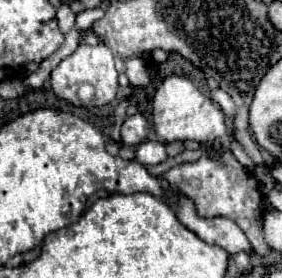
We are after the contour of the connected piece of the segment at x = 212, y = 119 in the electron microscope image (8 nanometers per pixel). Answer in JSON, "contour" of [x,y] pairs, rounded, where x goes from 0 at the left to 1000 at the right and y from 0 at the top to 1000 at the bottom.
{"contour":[[[592,273],[543,345],[543,464],[521,496],[578,518],[621,504],[699,504],[748,525],[762,525],[762,504],[777,504],[784,547],[819,540],[819,511],[833,504],[833,475],[812,475],[805,439],[826,439],[826,424],[805,417],[741,345],[713,338],[677,288],[649,273]]]}

